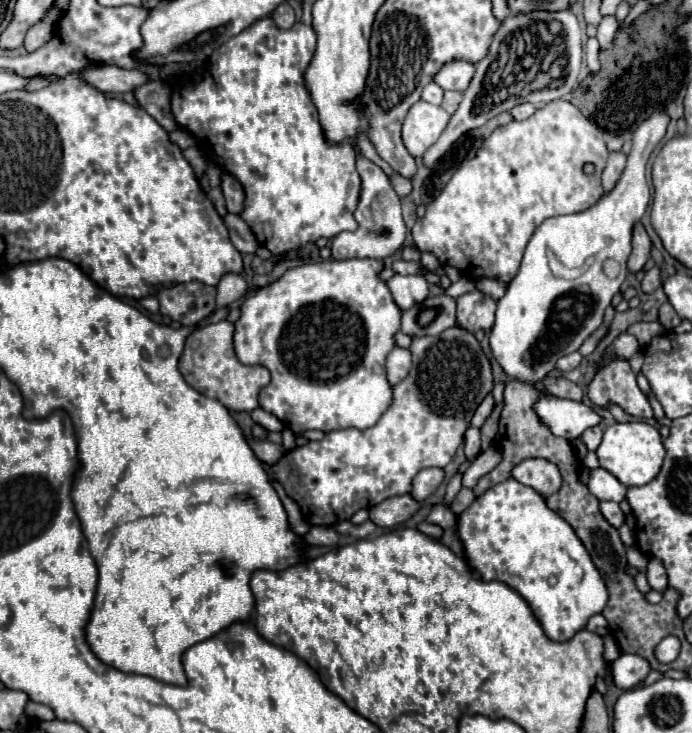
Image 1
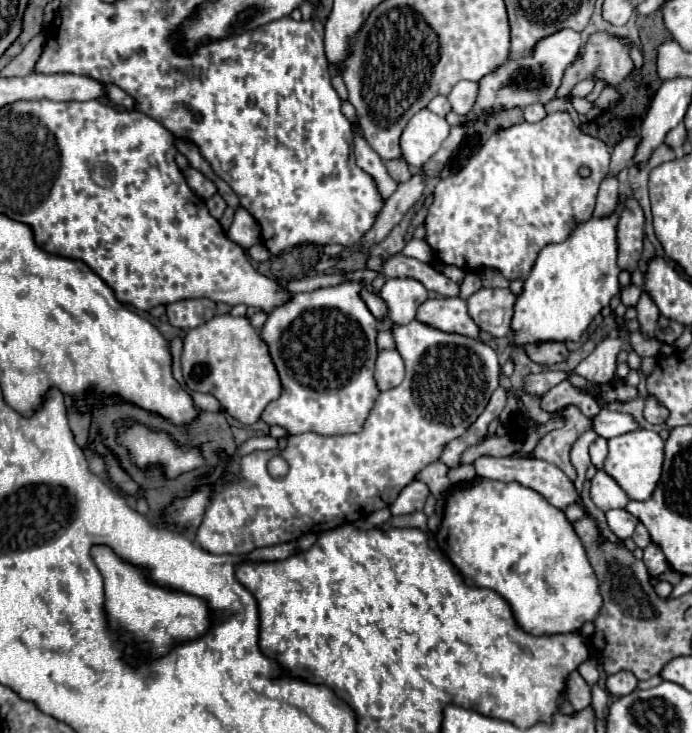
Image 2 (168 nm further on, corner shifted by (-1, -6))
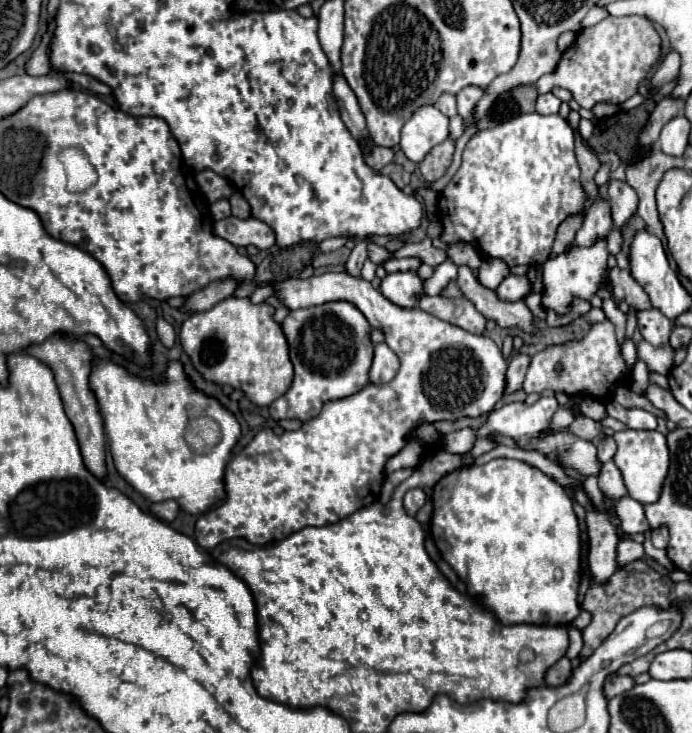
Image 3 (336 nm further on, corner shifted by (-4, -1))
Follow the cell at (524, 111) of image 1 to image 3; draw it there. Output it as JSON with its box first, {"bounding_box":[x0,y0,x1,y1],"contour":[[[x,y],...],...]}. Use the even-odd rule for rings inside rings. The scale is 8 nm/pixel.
{"bounding_box":[536,93,562,115],"contour":[[[544,93],[544,95],[540,95],[538,101],[536,101],[536,113],[540,113],[540,115],[558,113],[560,103],[562,103],[562,101],[560,101],[558,97],[554,97],[552,93]]]}

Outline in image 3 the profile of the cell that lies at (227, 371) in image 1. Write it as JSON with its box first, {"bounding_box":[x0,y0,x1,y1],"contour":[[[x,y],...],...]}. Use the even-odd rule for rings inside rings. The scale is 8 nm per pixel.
{"bounding_box":[180,297,294,405],"contour":[[[226,297],[208,311],[192,313],[182,323],[180,343],[208,381],[242,389],[254,405],[270,405],[288,391],[294,377],[288,341],[282,325],[274,321],[274,311],[272,305],[254,305],[248,297]]]}

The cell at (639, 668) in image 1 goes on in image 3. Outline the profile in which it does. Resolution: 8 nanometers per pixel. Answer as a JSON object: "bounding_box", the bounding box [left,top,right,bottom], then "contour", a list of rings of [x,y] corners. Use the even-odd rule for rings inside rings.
{"bounding_box":[604,673,634,699],"contour":[[[614,673],[614,675],[608,675],[606,681],[604,681],[604,695],[606,695],[606,699],[612,699],[612,697],[622,695],[624,691],[628,691],[632,687],[634,687],[634,679],[632,677]]]}

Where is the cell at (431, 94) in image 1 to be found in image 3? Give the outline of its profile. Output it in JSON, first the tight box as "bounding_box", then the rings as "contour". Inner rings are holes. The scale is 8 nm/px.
{"bounding_box":[436,93,456,117],"contour":[[[444,93],[444,95],[440,95],[440,99],[436,101],[436,107],[438,107],[444,115],[454,117],[454,115],[456,115],[456,97],[450,95],[450,93]]]}

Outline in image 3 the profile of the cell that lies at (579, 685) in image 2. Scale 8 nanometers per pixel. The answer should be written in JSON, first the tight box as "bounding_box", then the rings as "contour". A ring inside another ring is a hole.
{"bounding_box":[544,657,572,687],"contour":[[[562,657],[560,661],[556,661],[544,675],[544,683],[546,685],[552,685],[552,687],[558,687],[562,683],[566,683],[566,679],[570,677],[572,673],[572,665],[570,665],[570,659],[568,657]]]}

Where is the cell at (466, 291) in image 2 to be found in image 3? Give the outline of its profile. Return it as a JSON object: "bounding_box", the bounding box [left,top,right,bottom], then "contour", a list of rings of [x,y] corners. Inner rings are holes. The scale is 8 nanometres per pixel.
{"bounding_box":[478,259,510,289],"contour":[[[484,259],[484,263],[480,265],[478,281],[488,289],[496,289],[500,285],[500,281],[504,281],[508,275],[510,275],[510,267],[504,265],[504,261]]]}

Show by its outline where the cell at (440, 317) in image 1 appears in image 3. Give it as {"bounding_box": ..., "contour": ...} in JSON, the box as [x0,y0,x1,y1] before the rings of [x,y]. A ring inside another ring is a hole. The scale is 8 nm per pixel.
{"bounding_box":[418,295,486,335],"contour":[[[442,295],[420,297],[418,307],[474,335],[482,335],[486,329],[486,317],[480,311],[476,311],[476,307],[466,297],[460,297],[460,299],[450,299]]]}

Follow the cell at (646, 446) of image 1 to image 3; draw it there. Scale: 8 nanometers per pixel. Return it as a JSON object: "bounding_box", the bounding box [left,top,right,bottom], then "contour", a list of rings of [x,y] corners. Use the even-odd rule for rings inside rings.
{"bounding_box":[614,429,670,505],"contour":[[[626,429],[626,431],[614,433],[614,441],[618,445],[614,461],[616,461],[618,469],[622,471],[628,495],[632,499],[636,499],[638,503],[642,503],[642,505],[656,503],[660,493],[662,493],[662,485],[664,485],[664,479],[666,479],[668,467],[670,467],[670,455],[668,455],[668,447],[666,447],[666,437],[660,431]]]}

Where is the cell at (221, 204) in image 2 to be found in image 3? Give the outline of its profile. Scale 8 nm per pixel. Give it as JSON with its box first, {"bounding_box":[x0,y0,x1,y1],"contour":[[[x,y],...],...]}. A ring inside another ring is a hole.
{"bounding_box":[210,199,230,219],"contour":[[[220,199],[210,207],[210,211],[214,219],[226,219],[230,215],[230,203],[226,199]]]}

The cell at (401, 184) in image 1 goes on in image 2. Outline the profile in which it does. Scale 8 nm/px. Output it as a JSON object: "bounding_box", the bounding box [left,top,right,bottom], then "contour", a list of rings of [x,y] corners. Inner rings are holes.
{"bounding_box":[385,158,411,182],"contour":[[[403,158],[401,160],[387,160],[385,166],[387,166],[387,170],[389,170],[389,174],[391,174],[391,178],[395,182],[407,182],[411,178],[409,166],[407,166],[407,162]]]}

